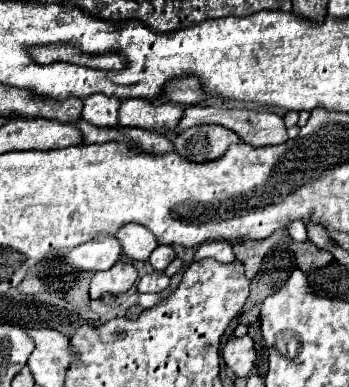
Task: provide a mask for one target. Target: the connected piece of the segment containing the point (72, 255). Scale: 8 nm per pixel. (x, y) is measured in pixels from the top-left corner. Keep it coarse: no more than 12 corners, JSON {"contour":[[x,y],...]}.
{"contour":[[96,238],[58,260],[74,270],[108,270],[118,262],[120,244]]}

